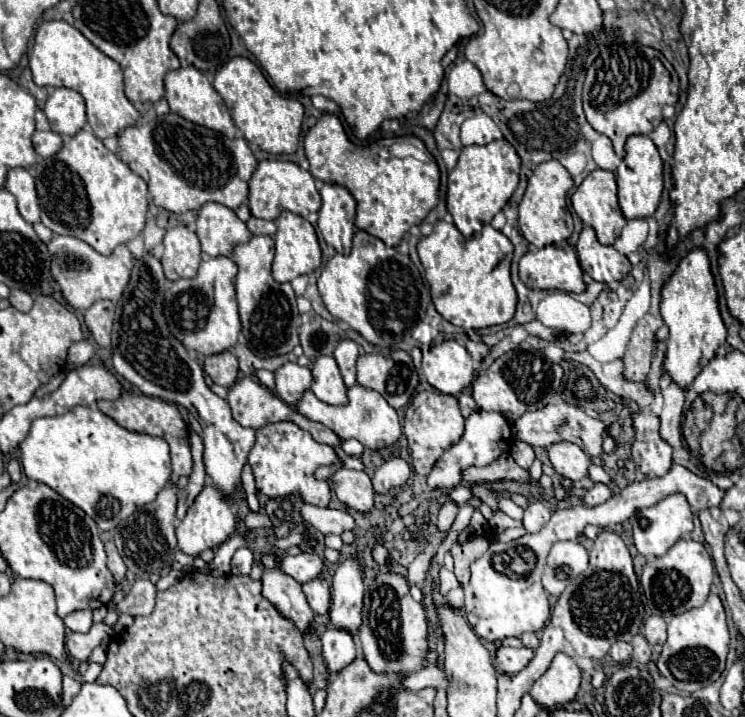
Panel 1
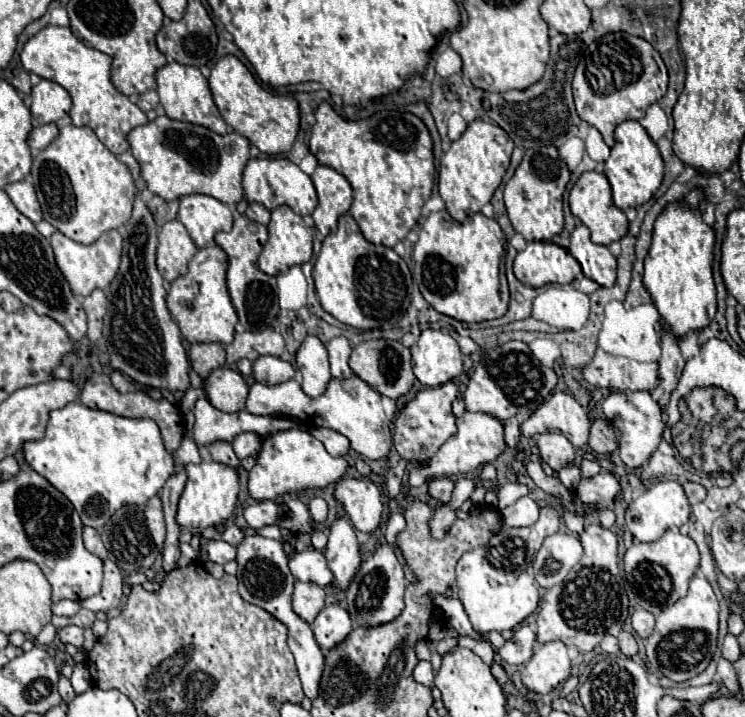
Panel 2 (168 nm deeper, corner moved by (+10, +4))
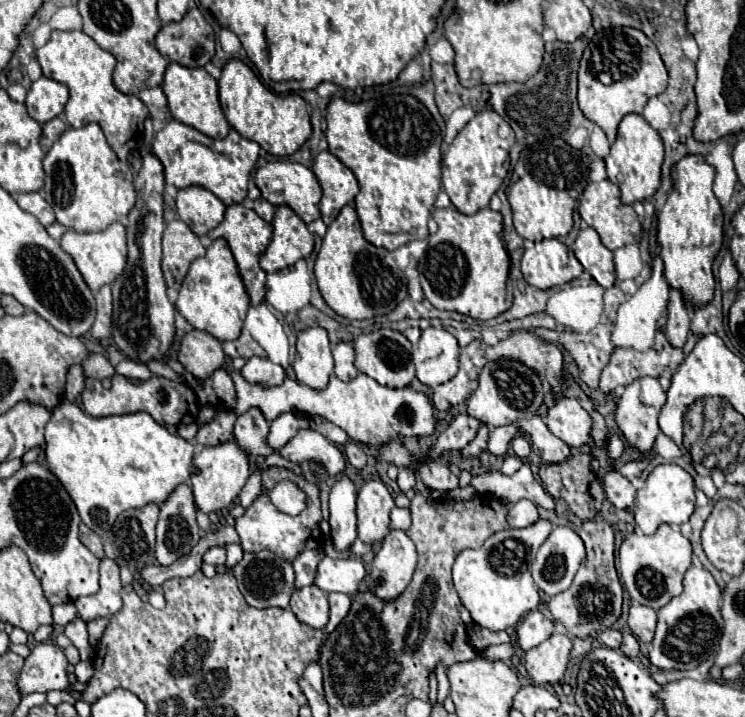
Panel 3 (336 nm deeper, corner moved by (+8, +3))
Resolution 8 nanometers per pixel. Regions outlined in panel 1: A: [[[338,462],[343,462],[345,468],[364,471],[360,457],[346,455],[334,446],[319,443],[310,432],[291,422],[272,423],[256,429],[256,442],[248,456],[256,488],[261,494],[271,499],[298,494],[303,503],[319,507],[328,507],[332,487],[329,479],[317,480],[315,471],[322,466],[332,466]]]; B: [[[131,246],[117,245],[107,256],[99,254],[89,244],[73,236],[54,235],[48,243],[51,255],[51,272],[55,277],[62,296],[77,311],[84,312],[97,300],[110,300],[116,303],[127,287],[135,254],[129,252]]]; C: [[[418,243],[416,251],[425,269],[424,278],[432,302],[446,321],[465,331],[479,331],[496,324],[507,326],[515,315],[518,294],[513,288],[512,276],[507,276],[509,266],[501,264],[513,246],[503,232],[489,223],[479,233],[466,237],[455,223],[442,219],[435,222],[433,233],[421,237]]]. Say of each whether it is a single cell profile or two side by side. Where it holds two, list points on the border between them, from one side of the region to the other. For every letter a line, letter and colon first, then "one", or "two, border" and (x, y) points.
A: one
B: one
C: one

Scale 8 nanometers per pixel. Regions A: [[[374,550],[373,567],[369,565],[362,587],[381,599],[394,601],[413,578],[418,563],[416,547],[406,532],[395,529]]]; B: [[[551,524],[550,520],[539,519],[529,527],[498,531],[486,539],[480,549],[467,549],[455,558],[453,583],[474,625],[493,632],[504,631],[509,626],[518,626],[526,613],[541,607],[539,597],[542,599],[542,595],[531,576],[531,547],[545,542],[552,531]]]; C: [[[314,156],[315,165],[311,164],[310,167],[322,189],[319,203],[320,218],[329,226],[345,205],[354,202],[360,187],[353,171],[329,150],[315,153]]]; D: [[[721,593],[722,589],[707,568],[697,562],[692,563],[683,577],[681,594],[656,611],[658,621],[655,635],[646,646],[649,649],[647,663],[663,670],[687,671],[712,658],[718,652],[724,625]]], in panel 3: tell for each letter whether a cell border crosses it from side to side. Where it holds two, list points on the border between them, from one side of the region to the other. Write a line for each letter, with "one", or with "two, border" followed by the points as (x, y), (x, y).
A: one
B: one
C: one
D: one

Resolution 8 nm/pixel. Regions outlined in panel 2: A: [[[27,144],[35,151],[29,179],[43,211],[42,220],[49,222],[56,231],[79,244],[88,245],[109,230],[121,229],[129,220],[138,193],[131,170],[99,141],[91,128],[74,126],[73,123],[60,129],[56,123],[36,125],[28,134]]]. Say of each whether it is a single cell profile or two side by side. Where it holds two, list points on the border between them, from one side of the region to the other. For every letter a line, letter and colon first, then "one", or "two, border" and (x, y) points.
A: two, border (59, 129), (57, 135), (46, 148), (35, 152)

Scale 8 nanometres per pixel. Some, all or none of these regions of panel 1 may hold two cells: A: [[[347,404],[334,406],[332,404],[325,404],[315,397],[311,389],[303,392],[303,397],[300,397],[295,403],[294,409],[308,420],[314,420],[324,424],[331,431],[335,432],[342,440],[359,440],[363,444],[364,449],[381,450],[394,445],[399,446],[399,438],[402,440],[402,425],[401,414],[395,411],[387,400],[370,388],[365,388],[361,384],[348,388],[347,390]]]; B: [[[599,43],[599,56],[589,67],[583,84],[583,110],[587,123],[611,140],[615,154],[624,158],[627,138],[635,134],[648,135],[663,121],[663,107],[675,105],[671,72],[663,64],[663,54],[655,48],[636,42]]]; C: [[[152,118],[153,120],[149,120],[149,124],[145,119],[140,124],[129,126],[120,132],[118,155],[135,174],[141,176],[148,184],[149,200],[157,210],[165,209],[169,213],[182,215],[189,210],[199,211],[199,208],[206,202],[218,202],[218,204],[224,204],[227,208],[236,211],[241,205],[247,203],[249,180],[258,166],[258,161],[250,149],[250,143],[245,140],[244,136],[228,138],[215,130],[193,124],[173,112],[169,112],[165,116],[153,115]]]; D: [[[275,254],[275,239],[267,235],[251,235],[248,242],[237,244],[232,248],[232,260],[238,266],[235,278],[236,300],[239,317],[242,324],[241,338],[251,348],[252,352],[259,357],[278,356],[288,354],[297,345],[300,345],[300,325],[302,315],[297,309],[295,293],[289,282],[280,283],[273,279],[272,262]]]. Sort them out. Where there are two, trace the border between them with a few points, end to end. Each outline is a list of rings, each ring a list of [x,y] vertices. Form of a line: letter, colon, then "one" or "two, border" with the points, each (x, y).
A: one
B: one
C: one
D: one

